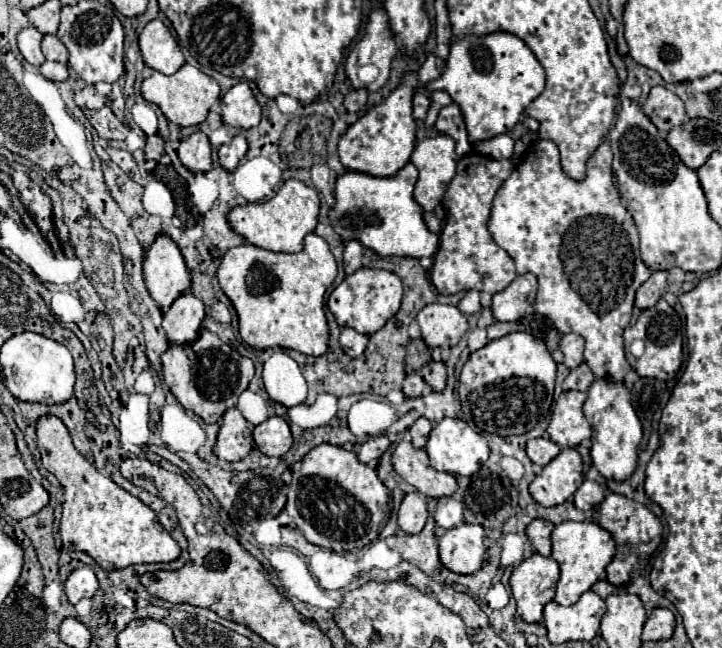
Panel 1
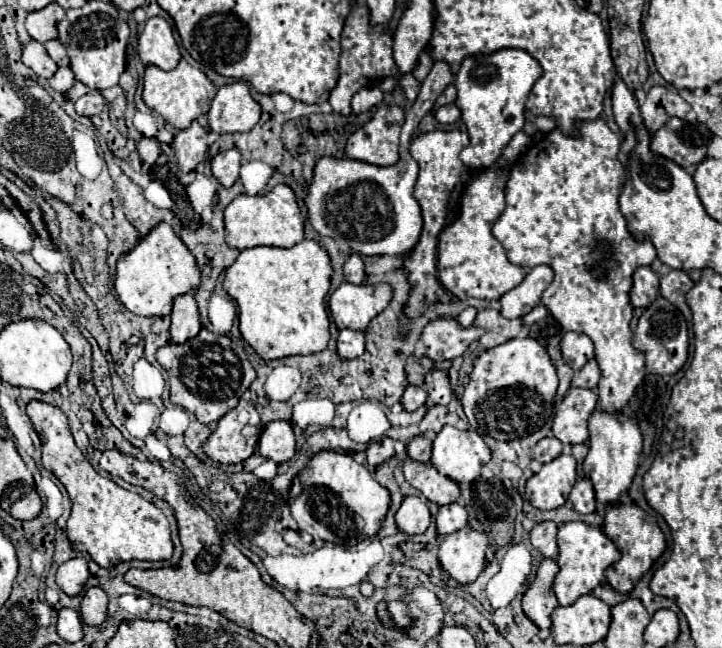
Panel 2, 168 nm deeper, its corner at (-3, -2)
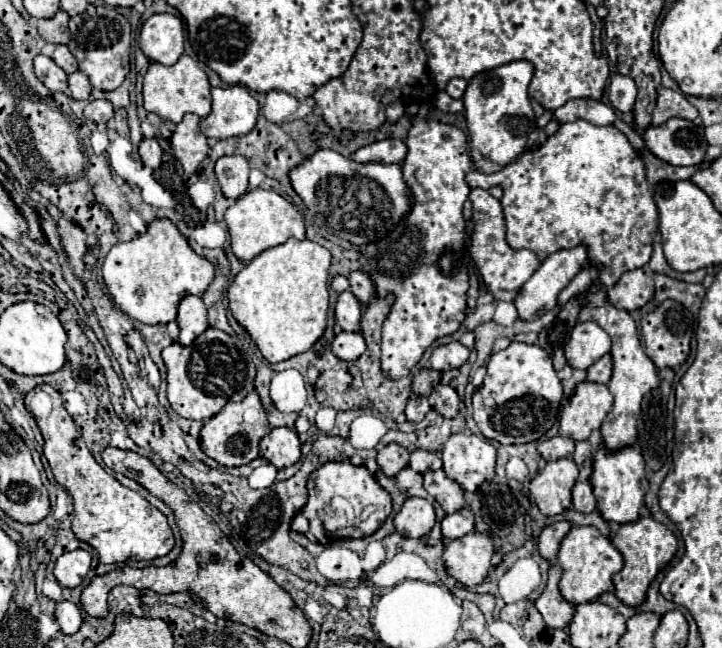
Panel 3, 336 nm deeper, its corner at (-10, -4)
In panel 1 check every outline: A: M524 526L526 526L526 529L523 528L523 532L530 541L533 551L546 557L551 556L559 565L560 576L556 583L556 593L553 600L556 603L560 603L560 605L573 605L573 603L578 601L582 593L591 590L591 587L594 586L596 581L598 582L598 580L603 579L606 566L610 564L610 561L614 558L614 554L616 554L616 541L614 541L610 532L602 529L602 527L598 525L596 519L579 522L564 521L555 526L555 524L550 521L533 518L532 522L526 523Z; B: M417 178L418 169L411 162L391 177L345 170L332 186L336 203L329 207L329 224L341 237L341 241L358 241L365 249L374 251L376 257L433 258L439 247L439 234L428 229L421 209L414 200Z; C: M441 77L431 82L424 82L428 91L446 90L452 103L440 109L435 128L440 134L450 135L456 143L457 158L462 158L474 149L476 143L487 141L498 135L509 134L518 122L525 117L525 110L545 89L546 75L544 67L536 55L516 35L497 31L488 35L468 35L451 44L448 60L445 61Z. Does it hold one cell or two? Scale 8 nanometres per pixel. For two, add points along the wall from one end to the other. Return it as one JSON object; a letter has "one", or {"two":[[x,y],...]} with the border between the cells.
{"A":{"two":[[554,525],[550,534],[551,555]]},"B":"one","C":{"two":[[452,103],[459,107],[466,127],[468,142],[473,147]]}}

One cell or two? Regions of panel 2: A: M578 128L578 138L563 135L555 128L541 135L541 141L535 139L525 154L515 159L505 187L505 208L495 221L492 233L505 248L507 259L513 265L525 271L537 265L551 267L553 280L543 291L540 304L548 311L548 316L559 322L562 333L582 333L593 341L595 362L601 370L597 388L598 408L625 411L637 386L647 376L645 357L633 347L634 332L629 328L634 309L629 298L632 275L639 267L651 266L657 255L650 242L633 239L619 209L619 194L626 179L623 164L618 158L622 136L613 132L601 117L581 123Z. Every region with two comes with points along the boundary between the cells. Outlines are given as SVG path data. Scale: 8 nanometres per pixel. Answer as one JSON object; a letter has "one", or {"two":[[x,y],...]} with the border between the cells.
{"A":"one"}

